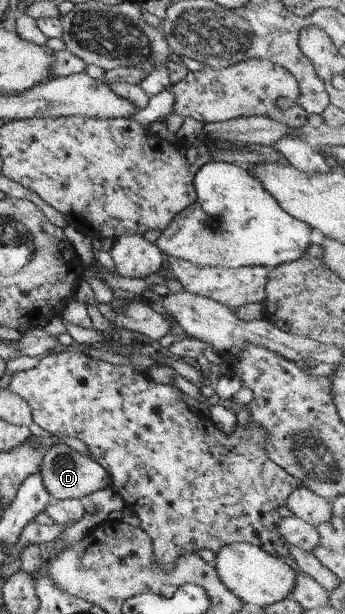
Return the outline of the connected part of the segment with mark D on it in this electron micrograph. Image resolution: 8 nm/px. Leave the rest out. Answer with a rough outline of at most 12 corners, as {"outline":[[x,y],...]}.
{"outline":[[65,444],[44,453],[38,475],[57,500],[109,488],[96,461]]}

